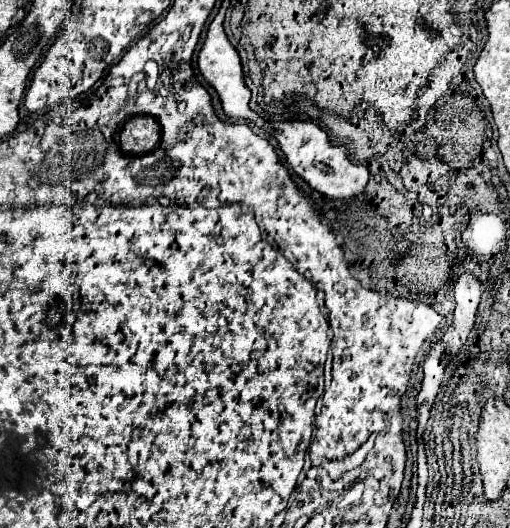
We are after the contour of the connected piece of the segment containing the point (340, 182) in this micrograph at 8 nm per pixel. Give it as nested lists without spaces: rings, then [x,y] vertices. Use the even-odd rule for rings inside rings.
[[[285,121],[279,123],[279,131],[276,131],[276,138],[288,167],[302,177],[314,191],[330,197],[330,199],[348,199],[364,191],[368,183],[368,169],[362,165],[354,165],[348,159],[348,149],[338,145],[334,147],[320,127],[311,121]]]

